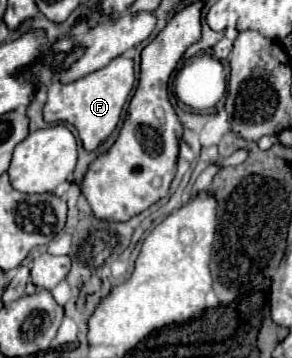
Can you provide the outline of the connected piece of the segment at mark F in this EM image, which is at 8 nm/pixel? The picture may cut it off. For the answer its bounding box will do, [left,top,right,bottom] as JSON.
[44,57,134,151]

